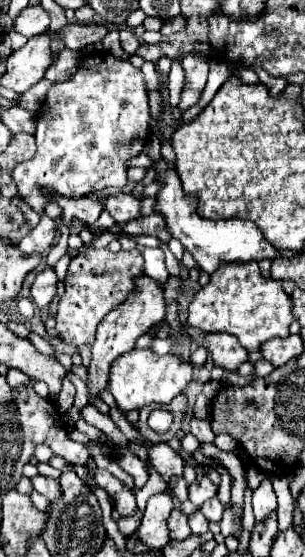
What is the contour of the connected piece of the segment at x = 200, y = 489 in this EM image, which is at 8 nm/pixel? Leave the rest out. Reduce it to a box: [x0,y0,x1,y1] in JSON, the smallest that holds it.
[190,477,218,507]

